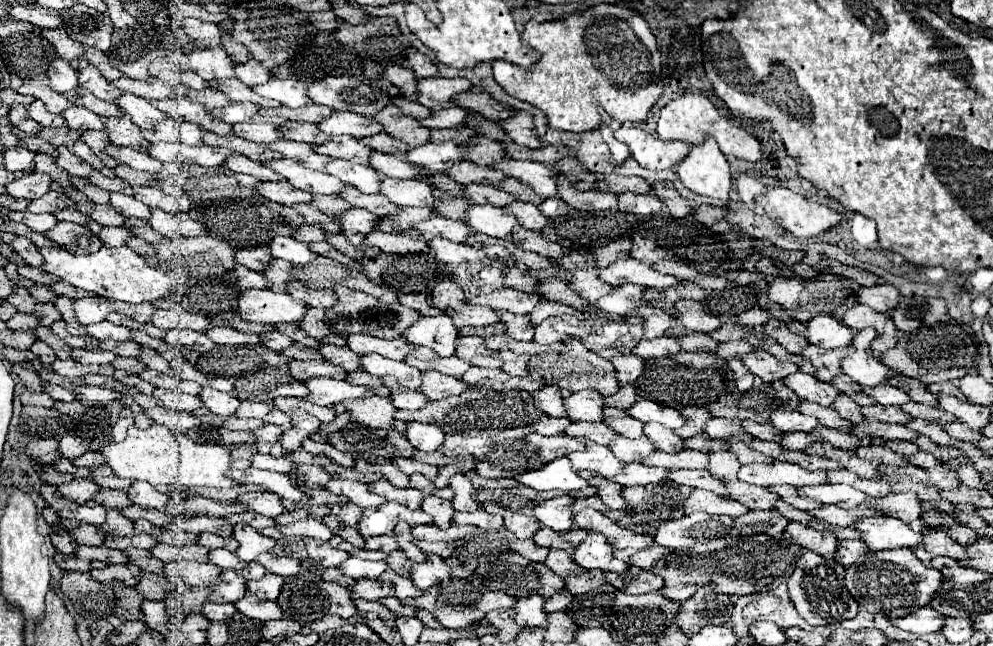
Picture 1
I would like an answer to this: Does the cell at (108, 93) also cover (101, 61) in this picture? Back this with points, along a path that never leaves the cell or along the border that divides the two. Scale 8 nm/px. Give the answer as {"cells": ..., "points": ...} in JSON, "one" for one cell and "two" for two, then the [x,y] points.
{"cells":"two","points":[[90,64],[97,67],[97,69],[99,69],[99,71],[103,74],[103,77],[107,78],[107,81],[113,82]]}

